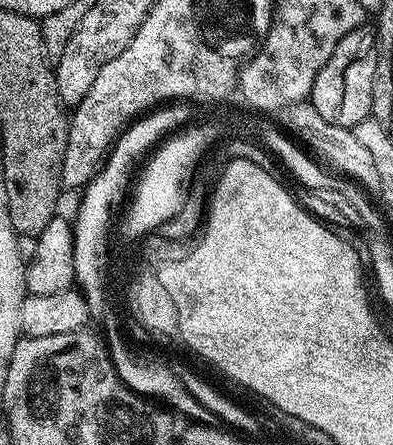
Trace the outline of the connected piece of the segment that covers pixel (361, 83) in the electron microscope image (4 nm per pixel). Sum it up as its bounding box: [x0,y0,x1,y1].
[311,24,377,129]

